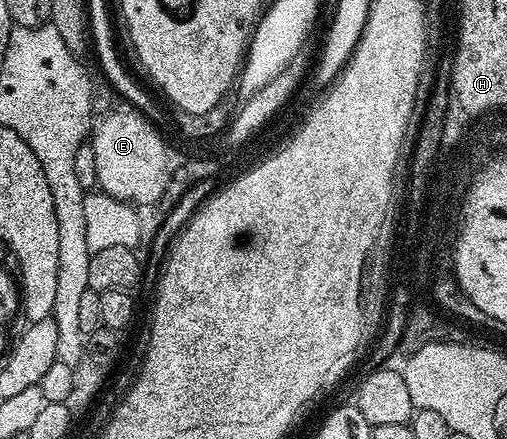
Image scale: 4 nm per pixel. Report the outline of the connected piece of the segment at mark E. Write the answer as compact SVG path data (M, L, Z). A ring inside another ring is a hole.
M114 116L114 118L110 118L104 126L102 126L102 130L98 132L98 138L90 138L90 145L94 150L94 156L96 156L96 174L98 184L103 186L107 191L112 192L119 200L126 198L133 199L153 199L158 197L160 194L160 190L164 188L164 184L166 184L166 152L164 152L164 146L162 146L165 141L161 131L156 130L155 126L151 123L151 119L149 117L144 116L143 118L134 118L134 116Z

